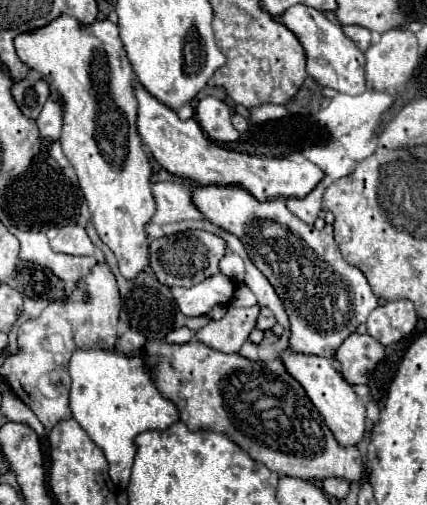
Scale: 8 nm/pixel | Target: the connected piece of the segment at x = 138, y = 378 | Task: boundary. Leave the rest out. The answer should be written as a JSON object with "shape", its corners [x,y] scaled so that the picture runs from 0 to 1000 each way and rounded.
{"shape":[[[185,691],[162,715],[162,739],[166,739],[166,818],[171,830],[199,850],[199,857],[213,865],[213,873],[246,897],[255,917],[255,945],[279,968],[297,968],[302,945],[307,945],[307,921],[316,905],[316,881],[311,865],[335,853],[358,850],[391,850],[419,830],[419,814],[410,798],[372,778],[363,766],[363,750],[354,739],[354,727],[344,723],[344,699],[340,691],[316,695],[311,703],[293,703],[279,691],[246,695],[246,691]]]}

